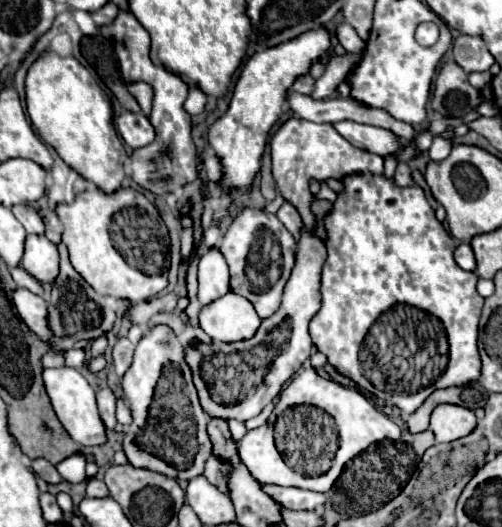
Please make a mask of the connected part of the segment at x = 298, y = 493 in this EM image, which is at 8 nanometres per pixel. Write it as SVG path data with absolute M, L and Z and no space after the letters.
M263 486L263 490L281 506L291 510L315 510L325 504L325 494L301 488L283 488L283 486Z

